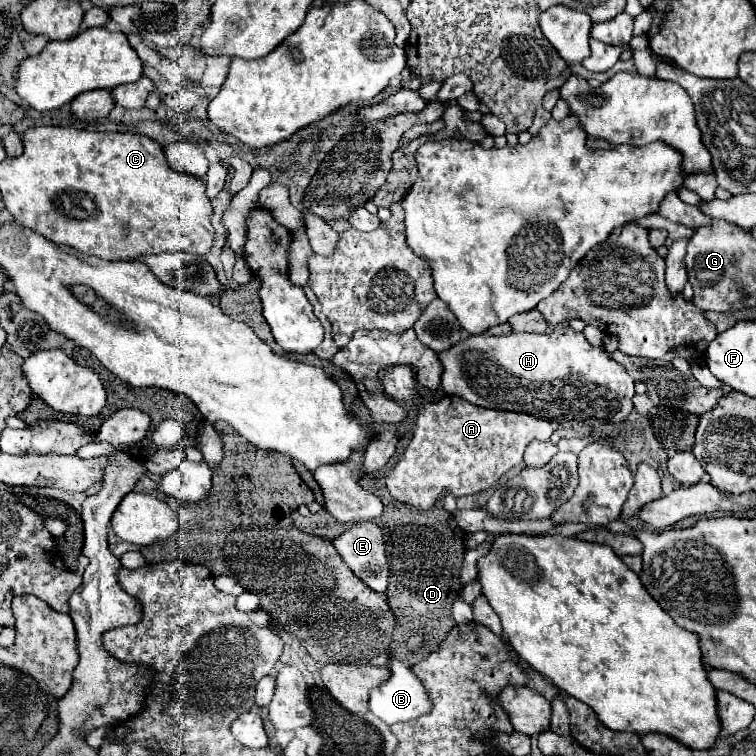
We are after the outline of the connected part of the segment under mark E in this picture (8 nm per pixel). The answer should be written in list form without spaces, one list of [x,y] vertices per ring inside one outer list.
[[[373,522],[353,524],[333,540],[345,564],[373,592],[385,592],[389,586],[389,566],[383,544],[383,530]]]

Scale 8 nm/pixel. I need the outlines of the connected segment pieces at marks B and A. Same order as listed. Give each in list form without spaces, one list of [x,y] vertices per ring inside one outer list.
[[[393,660],[389,670],[391,676],[371,690],[369,710],[389,726],[395,722],[415,720],[423,712],[429,712],[431,700],[411,672],[411,666]]]
[[[407,366],[387,368],[381,382],[383,382],[385,394],[391,400],[395,400],[399,404],[413,404],[417,408],[417,420],[415,420],[411,442],[405,448],[397,466],[385,478],[385,484],[391,492],[391,496],[409,506],[415,506],[415,508],[423,508],[423,510],[431,508],[441,492],[449,492],[453,496],[469,496],[469,494],[489,490],[491,486],[497,484],[497,480],[503,474],[507,474],[513,466],[523,462],[523,452],[529,446],[529,442],[533,442],[533,440],[547,442],[551,438],[551,434],[555,432],[553,424],[547,420],[541,420],[541,418],[535,418],[535,416],[529,416],[523,412],[481,408],[459,396],[445,396],[439,402],[425,402],[419,396],[419,392],[415,390],[415,372],[413,372],[413,368],[407,368]]]

